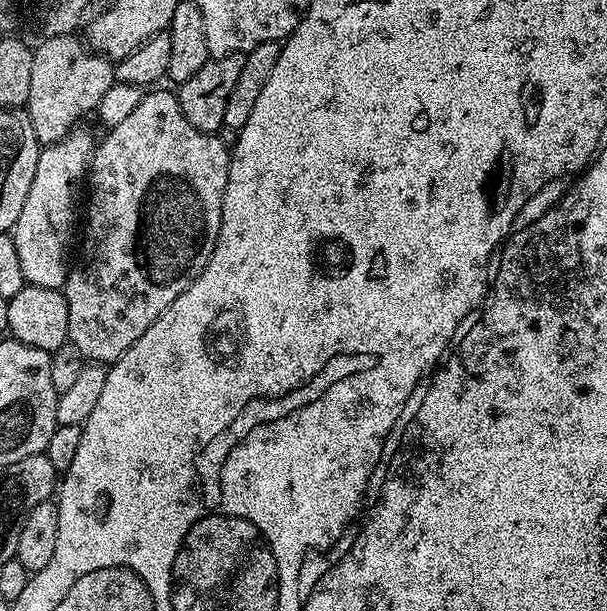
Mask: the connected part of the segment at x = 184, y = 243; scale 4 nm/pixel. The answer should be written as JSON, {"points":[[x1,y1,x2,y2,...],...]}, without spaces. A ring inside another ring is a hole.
{"points":[[163,88,148,89,143,95,141,104,137,104,137,108,133,108,132,114,127,119,121,120,121,124,110,127,103,139,101,137,98,139,95,153,91,156,89,167,91,191,87,194,87,235,83,238,83,251,79,254,79,263,76,266,74,263,68,269,67,282,62,288,65,300,69,304,67,341,74,344,77,352,81,352,81,356,87,362,113,363,130,346,137,344,137,340,141,340,141,336,145,336,147,329,159,319,161,312,165,312,165,308,169,308,169,304,173,304,173,300,177,300,177,296,181,296,181,292,185,292,185,288,189,288,189,284,193,284,193,280,197,280,197,276,201,276,201,272,205,268,205,264,209,264,209,256,213,256,213,248,217,244,217,236,221,228,221,208,225,196,225,184,231,163,228,143,226,146,219,134,206,134,193,128,193,124,189,124,189,120,185,120,185,112,181,112,178,93,171,91,170,94,167,90,159,89]]}

